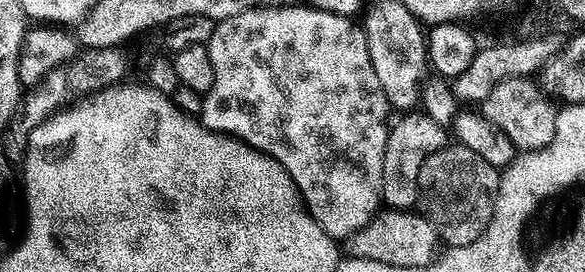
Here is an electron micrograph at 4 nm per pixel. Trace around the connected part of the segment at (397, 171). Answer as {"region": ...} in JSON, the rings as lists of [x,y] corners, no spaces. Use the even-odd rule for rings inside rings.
{"region":[[[404,113],[396,122],[394,119],[387,132],[385,164],[381,164],[381,192],[382,205],[393,210],[410,210],[418,203],[417,175],[421,172],[421,164],[429,155],[449,142],[449,130],[446,125],[437,123],[427,113],[415,113]]]}

